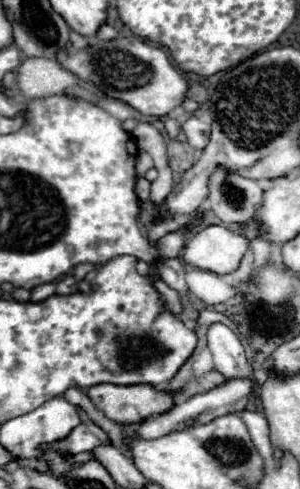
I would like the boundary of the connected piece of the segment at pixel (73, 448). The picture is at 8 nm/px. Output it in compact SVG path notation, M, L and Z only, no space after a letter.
M79 424L75 426L65 438L55 440L51 444L43 444L43 450L57 450L57 452L67 452L67 454L77 454L77 452L87 452L99 444L109 444L107 434L95 426L95 424Z

